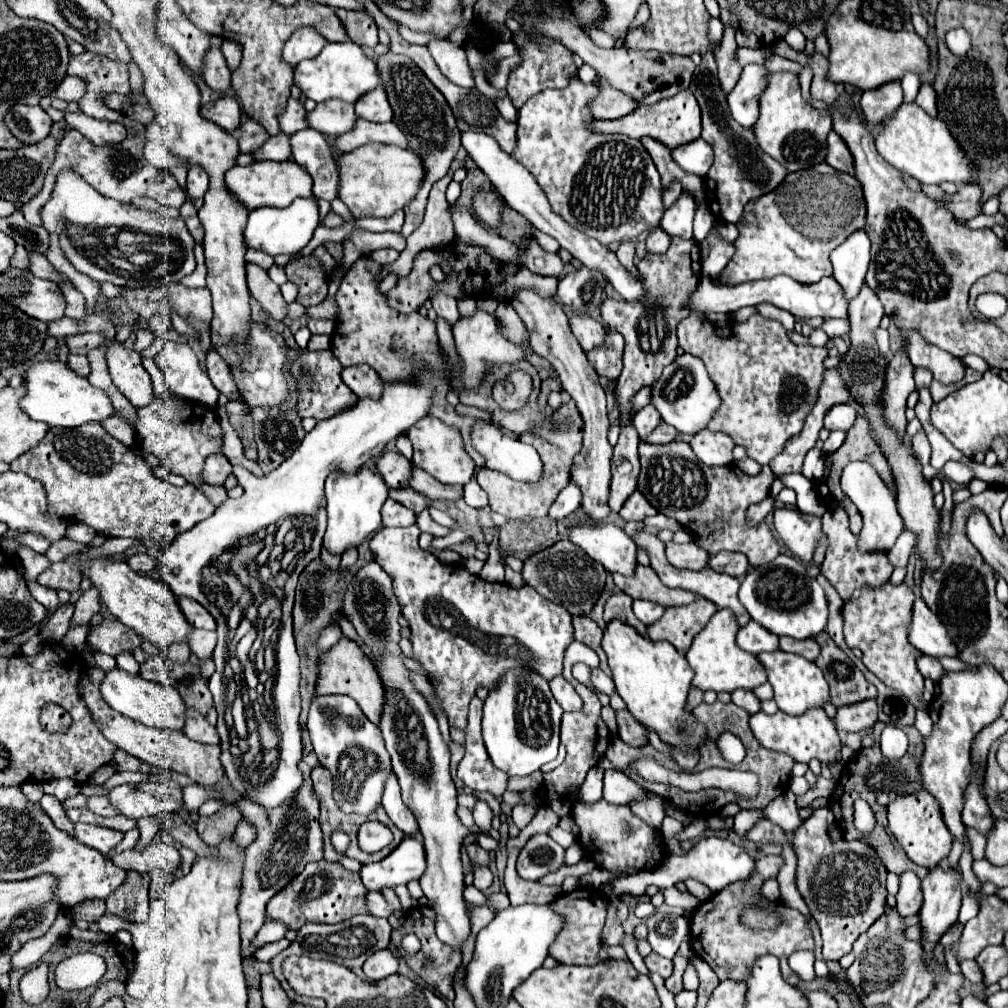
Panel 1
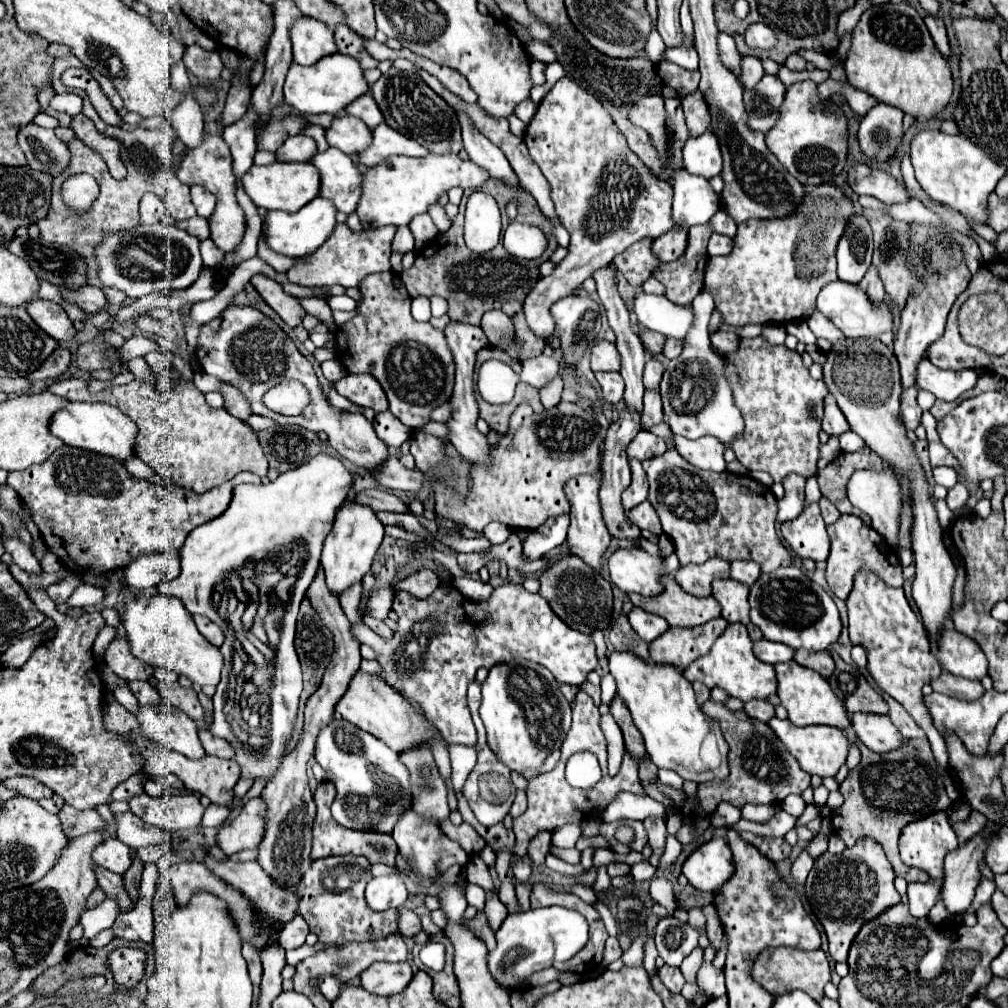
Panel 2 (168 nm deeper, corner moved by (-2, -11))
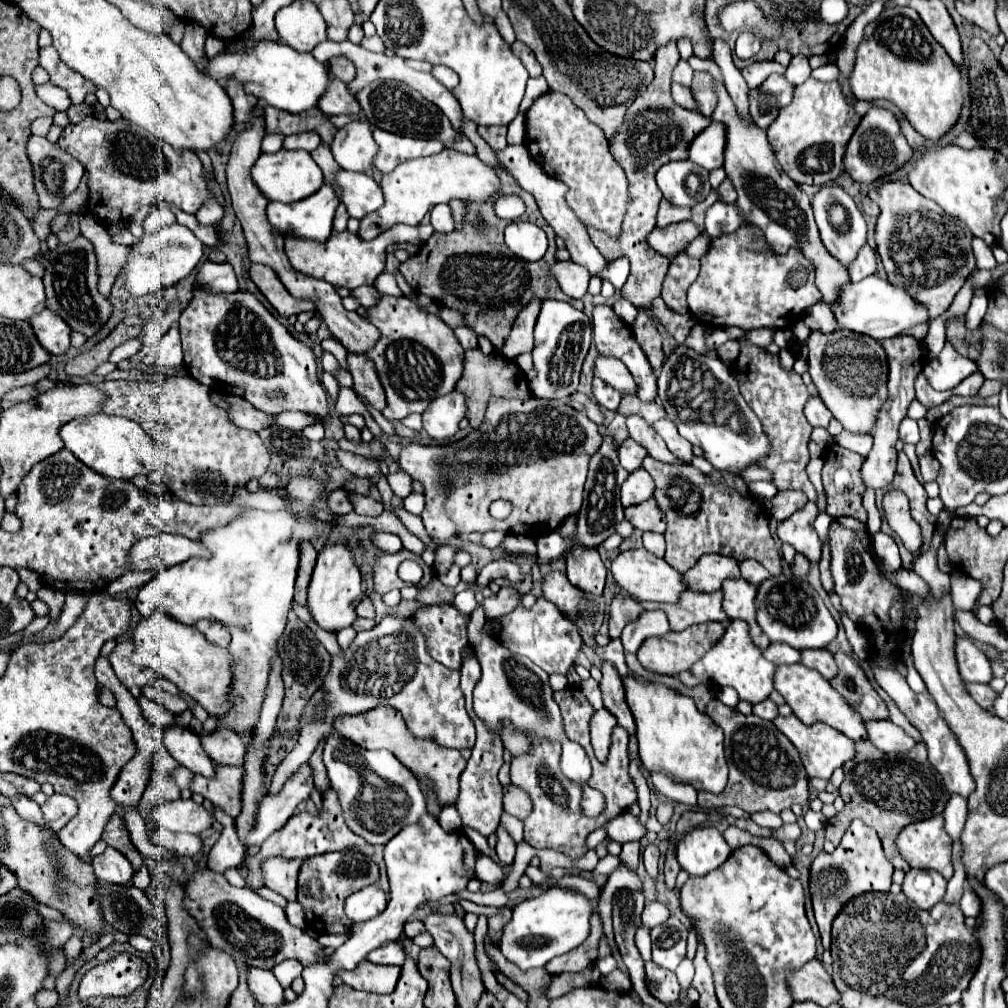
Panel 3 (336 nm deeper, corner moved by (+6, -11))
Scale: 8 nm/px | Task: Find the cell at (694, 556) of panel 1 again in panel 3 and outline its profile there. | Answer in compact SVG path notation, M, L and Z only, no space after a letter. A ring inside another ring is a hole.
M716 553L702 555L690 571L682 573L684 585L698 593L718 591L724 579L738 579L738 577L740 577L738 561Z

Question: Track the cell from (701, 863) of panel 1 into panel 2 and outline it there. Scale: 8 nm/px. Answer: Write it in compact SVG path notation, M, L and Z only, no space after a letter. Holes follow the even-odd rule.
M712 837L708 843L702 843L682 865L682 873L688 877L690 885L694 885L700 891L712 893L718 887L722 887L734 873L734 863L732 863L732 851L722 837Z

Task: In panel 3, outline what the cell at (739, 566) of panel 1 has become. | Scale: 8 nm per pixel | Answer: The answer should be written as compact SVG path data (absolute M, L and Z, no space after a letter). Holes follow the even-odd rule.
M752 559L740 561L740 573L752 585L758 585L758 583L762 583L768 577L768 571L758 561L752 561Z

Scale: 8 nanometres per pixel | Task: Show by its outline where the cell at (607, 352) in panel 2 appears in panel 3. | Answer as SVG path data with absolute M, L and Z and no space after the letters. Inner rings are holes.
M598 355L596 363L594 363L594 375L604 379L606 383L610 383L612 387L616 387L622 395L636 391L636 383L634 383L630 371L626 369L626 365L620 363L620 359Z

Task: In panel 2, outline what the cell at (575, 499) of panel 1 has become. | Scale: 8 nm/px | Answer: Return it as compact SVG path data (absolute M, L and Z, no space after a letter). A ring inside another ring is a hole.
M560 515L560 517L552 517L548 519L542 527L538 527L536 531L530 531L526 541L524 541L524 549L522 555L528 561L540 559L544 557L548 551L552 551L554 547L562 545L566 541L566 531L568 531L568 523L570 517L568 515Z

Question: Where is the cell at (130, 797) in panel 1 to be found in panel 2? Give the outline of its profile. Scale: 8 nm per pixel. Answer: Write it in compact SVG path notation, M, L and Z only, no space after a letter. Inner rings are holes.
M138 795L130 801L130 811L144 823L156 825L166 831L186 831L200 827L204 805L196 795L174 795L174 797L150 797Z

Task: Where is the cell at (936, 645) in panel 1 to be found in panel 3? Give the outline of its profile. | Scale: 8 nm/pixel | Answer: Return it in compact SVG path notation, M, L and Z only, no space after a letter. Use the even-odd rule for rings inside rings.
M968 637L956 639L956 661L960 669L960 677L966 683L988 683L992 679L990 659L976 647Z

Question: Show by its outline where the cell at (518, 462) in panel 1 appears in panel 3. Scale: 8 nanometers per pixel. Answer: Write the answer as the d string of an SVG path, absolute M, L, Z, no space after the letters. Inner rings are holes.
M454 389L452 393L434 399L422 413L426 433L436 441L452 439L460 431L460 421L466 417L466 397Z

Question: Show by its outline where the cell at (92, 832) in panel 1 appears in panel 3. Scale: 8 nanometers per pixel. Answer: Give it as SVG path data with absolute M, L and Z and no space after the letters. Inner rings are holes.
M106 847L104 853L96 855L92 859L92 867L94 867L94 875L98 881L106 881L106 883L128 883L134 877L134 871L130 867L130 861L116 849Z

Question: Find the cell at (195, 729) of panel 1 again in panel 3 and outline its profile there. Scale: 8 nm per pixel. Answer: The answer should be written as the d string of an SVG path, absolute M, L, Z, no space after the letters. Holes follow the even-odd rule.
M216 729L212 733L200 735L202 747L206 755L220 765L242 765L246 743L242 741L242 735L226 729Z

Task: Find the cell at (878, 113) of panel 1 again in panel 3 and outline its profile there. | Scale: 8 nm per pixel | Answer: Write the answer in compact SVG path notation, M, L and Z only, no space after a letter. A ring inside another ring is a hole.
M872 107L860 121L860 125L856 127L850 143L848 143L848 151L844 155L844 167L850 173L850 177L854 181L860 183L872 183L878 177L884 177L888 173L894 173L896 169L900 169L908 159L912 157L912 149L906 143L904 135L900 133L900 125L894 119L894 115L886 109L876 109Z

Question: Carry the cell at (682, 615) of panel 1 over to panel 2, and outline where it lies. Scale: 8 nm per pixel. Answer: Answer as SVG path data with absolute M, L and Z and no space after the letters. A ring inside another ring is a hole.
M724 617L712 619L692 629L670 627L664 635L650 643L650 657L654 663L668 663L686 669L692 661L710 651L710 647L726 627L728 621Z

